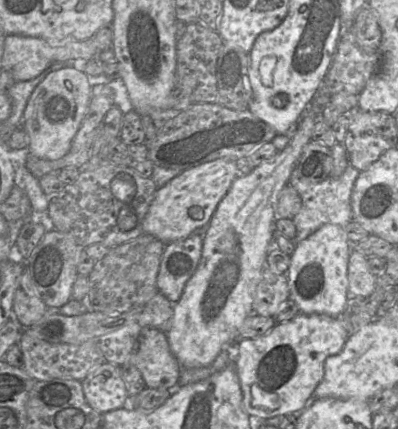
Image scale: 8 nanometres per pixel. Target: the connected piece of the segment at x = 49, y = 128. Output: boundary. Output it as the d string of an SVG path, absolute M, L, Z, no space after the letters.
M66 66L50 72L34 89L23 116L31 154L46 160L65 156L87 115L91 94L92 86L83 70Z

